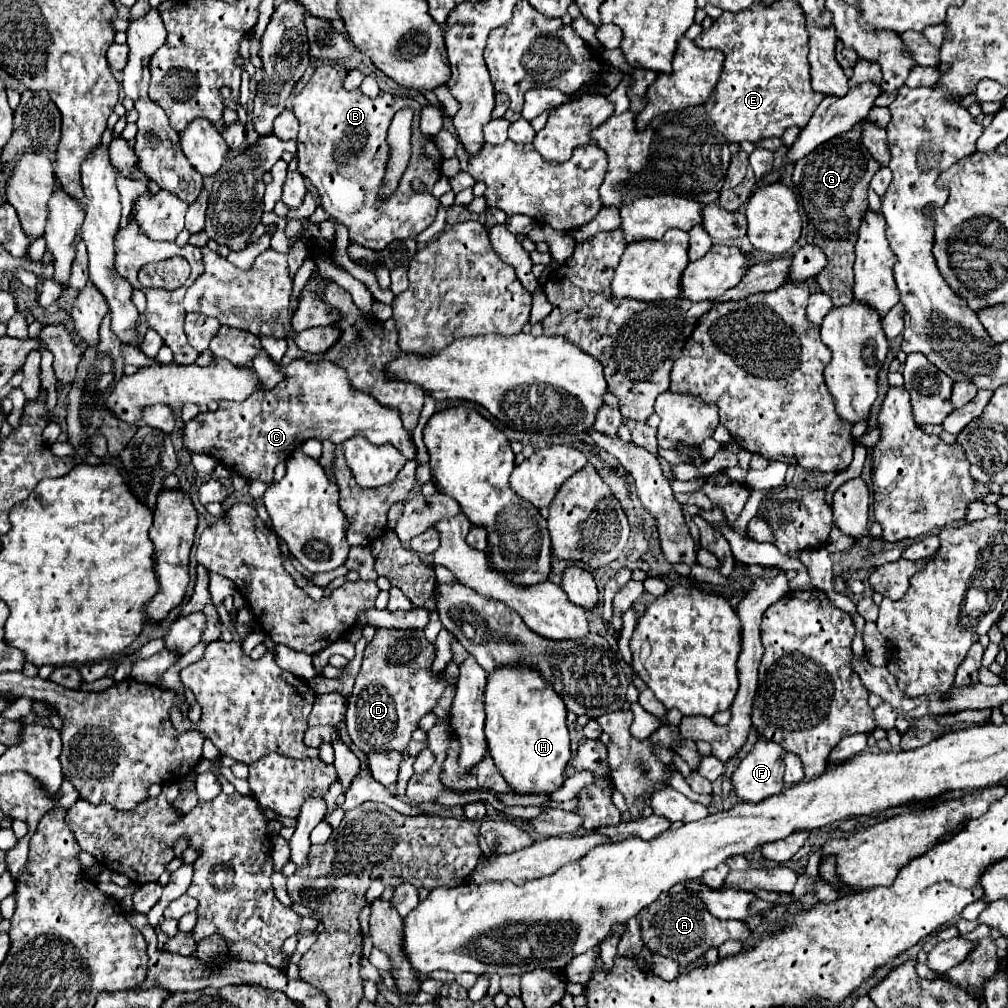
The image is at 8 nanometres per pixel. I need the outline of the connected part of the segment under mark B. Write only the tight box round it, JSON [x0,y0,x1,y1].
[292,66,444,252]

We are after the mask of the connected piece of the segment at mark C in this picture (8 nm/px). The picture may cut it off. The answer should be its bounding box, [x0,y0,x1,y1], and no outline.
[184,360,416,482]

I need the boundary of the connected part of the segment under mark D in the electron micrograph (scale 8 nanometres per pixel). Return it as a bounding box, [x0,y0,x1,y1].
[346,630,458,752]

